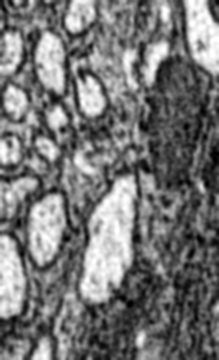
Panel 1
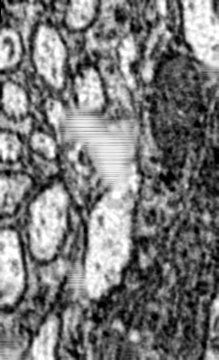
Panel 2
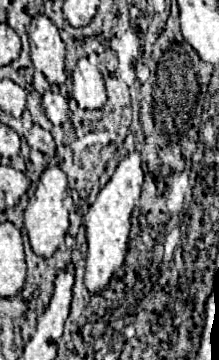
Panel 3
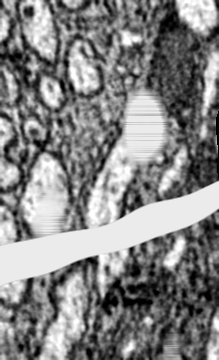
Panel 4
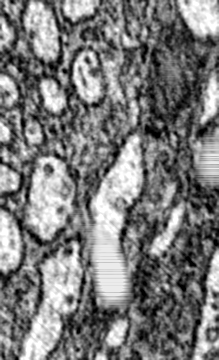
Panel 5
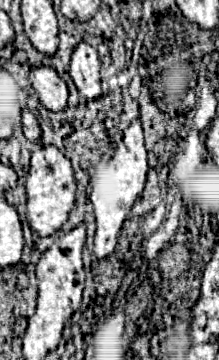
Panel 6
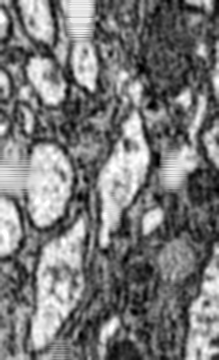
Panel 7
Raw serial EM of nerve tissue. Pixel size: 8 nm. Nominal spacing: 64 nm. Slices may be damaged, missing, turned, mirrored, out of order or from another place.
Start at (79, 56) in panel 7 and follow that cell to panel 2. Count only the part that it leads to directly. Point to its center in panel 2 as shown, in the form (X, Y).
(88, 88)

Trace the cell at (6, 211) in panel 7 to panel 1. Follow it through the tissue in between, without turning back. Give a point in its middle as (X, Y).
(5, 279)

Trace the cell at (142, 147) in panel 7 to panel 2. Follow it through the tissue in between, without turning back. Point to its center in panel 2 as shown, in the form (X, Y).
(110, 251)

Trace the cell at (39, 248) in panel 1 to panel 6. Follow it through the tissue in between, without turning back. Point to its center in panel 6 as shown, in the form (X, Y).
(51, 196)

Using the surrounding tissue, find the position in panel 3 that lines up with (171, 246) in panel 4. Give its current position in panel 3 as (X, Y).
(165, 231)

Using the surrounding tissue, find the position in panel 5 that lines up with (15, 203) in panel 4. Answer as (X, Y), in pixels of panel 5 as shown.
(20, 216)

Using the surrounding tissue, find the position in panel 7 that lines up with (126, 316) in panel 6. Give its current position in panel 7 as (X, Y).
(126, 316)

